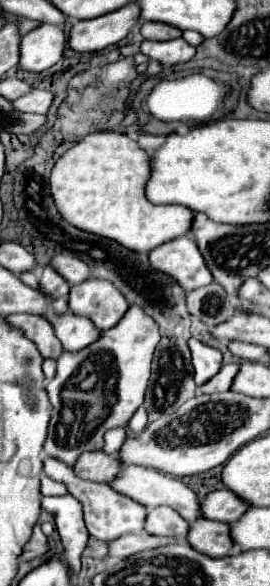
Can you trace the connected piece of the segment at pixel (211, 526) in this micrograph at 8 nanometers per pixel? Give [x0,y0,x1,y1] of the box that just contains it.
[187,518,233,558]

